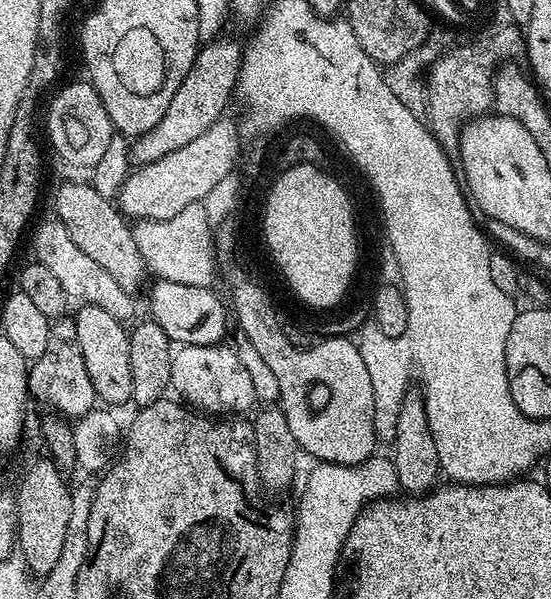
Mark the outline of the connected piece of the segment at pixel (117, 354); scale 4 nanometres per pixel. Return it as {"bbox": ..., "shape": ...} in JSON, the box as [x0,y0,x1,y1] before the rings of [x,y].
{"bbox":[73,303,133,405],"shape":[[[85,303],[78,310],[79,312],[73,315],[75,336],[77,345],[81,345],[81,357],[85,357],[85,369],[89,369],[89,381],[93,381],[96,396],[107,405],[125,401],[127,403],[131,399],[133,389],[128,328],[117,317],[113,317],[113,313],[105,313],[105,309],[97,305]]]}

